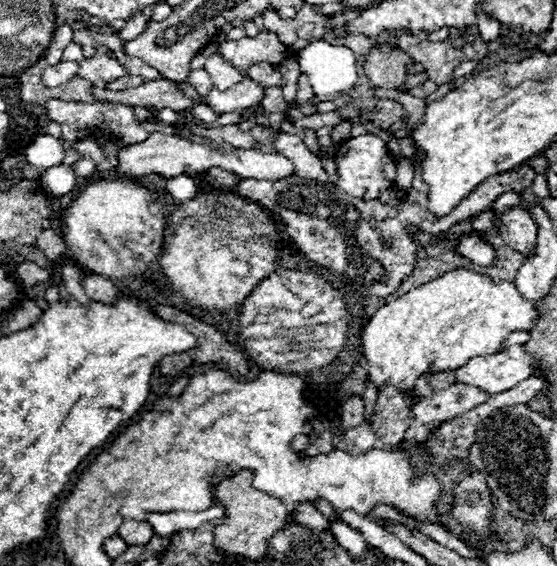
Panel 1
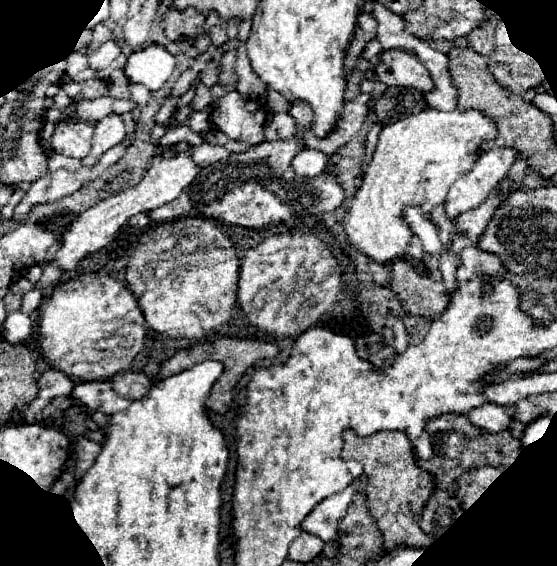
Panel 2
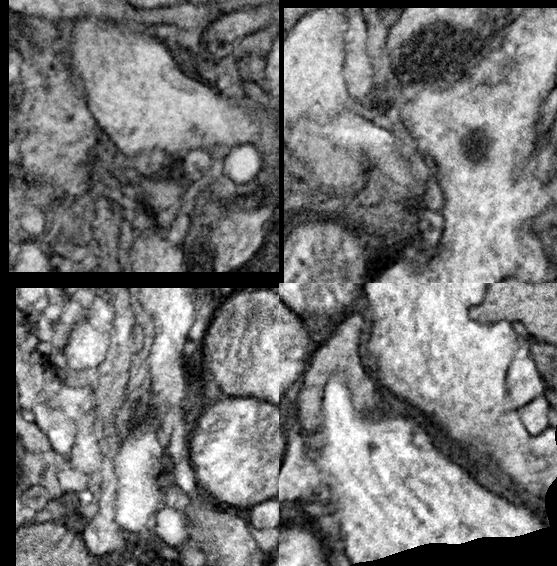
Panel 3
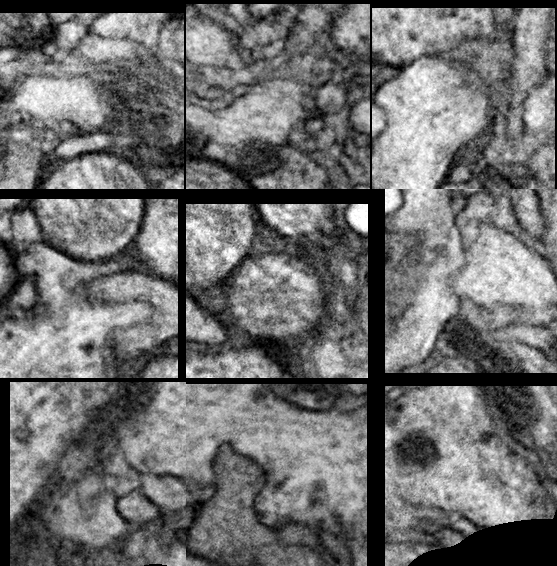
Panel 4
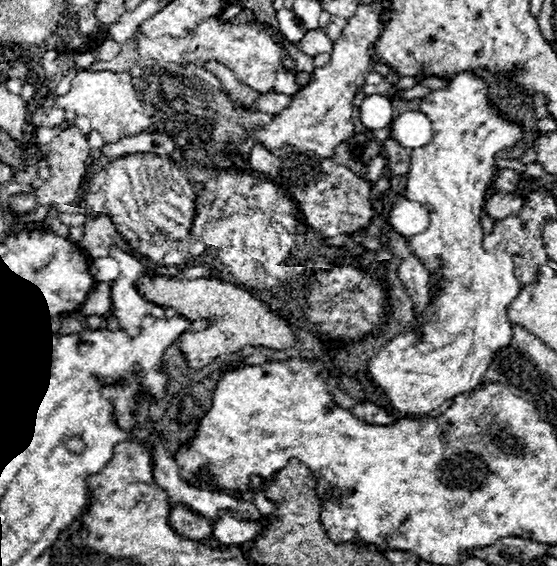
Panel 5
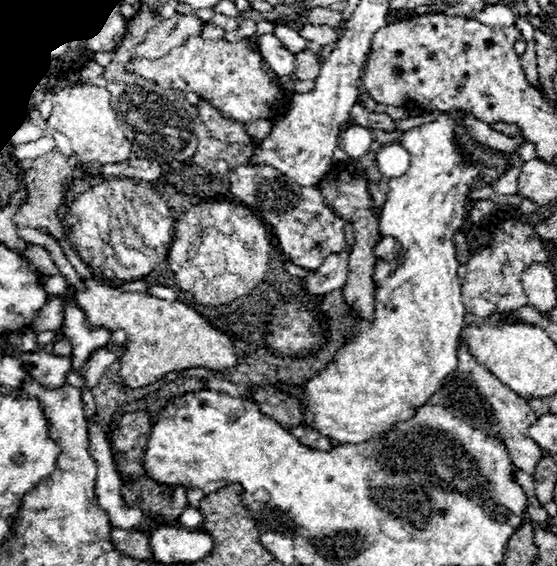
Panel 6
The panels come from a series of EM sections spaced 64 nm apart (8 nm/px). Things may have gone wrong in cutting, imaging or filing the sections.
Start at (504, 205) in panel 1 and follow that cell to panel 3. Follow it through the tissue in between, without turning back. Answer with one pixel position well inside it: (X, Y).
(191, 39)

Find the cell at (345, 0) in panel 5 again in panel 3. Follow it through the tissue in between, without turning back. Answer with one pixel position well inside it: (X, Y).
(33, 219)

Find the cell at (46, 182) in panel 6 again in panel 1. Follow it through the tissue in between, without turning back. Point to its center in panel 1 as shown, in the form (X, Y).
(18, 215)

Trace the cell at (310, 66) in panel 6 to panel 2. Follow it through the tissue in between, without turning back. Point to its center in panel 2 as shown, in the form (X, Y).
(109, 132)

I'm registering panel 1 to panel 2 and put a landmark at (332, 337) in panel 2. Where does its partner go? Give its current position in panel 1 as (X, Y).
(293, 391)

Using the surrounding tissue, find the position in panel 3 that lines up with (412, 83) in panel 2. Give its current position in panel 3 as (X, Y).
(244, 33)

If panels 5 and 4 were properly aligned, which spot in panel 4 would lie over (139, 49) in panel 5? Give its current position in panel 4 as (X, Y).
(93, 48)

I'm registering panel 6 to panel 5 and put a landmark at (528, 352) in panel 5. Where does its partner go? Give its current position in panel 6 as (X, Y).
(474, 382)

